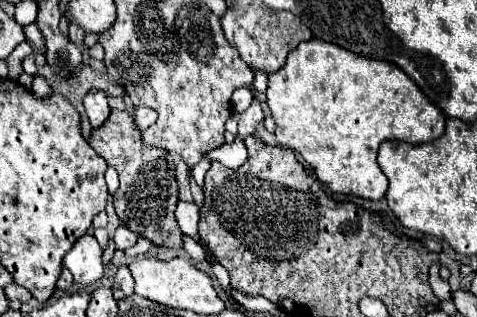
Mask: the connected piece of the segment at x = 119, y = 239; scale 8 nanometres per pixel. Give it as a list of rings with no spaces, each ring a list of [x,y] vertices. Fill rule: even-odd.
[[[119,226],[117,228],[117,232],[115,232],[115,244],[117,244],[117,248],[119,250],[127,250],[127,248],[131,248],[131,246],[135,246],[137,244],[137,238],[139,238],[139,234],[133,234],[127,226]]]

